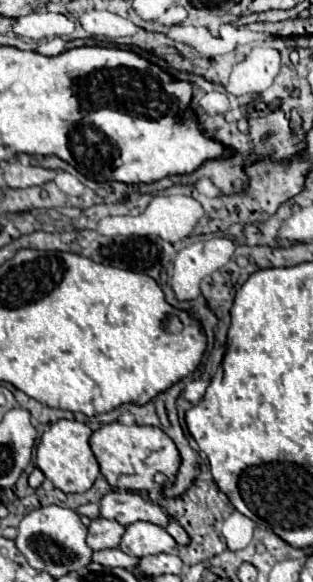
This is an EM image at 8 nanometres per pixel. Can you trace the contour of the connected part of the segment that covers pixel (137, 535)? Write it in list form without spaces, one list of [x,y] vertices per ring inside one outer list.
[[[138,521],[126,527],[126,533],[120,541],[120,549],[134,557],[146,557],[158,553],[176,553],[178,543],[166,533],[166,529],[154,523]]]

